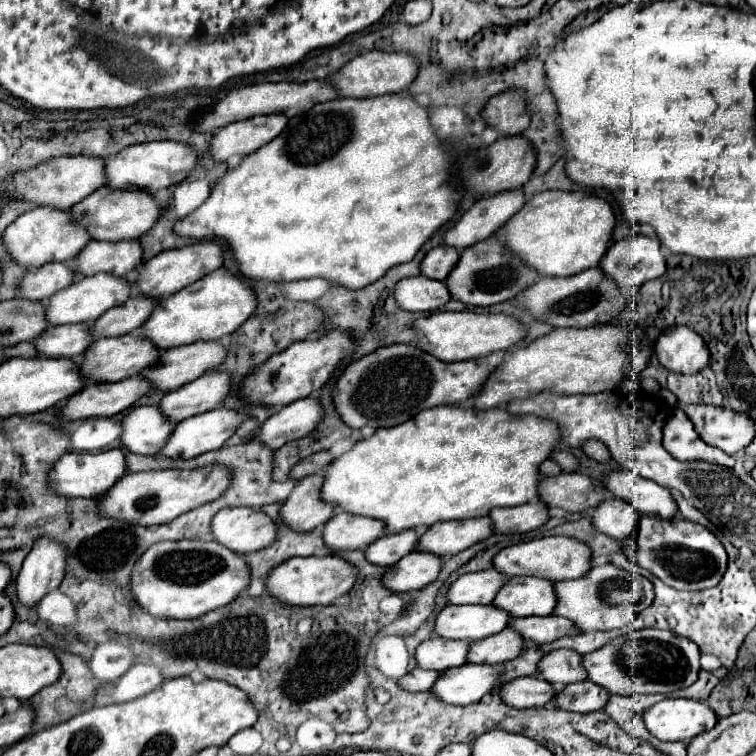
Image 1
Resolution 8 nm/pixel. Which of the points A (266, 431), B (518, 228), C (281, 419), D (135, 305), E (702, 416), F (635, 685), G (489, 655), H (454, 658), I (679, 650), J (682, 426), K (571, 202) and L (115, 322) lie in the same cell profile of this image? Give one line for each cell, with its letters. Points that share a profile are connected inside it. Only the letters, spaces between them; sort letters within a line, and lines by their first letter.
A C
B K
D L
E
F I
G
H
J

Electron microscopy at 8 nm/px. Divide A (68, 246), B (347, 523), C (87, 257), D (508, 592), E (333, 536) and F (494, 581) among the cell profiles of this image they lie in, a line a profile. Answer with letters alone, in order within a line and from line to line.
A
B E
C
D
F

